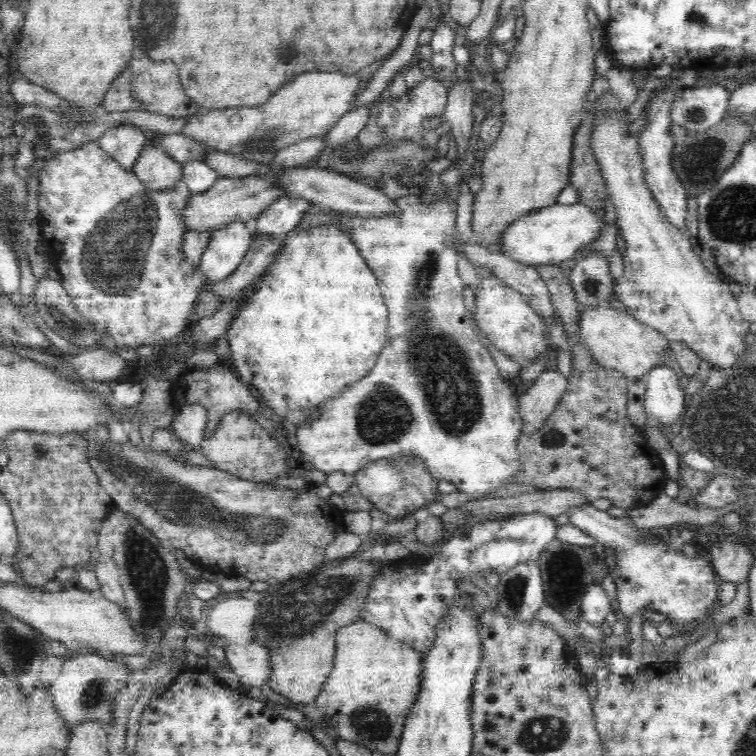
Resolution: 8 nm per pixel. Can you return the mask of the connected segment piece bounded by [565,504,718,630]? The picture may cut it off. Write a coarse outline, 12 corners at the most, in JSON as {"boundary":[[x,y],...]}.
{"boundary":[[591,504],[568,522],[616,558],[626,619],[646,604],[680,628],[718,596],[712,565]]}

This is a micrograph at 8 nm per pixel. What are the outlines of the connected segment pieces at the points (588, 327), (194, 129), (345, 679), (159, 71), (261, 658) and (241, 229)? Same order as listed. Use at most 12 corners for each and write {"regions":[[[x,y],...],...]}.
{"regions":[[[611,306],[582,310],[579,335],[628,382],[675,356],[661,332]],[[308,72],[266,104],[192,116],[182,133],[240,155],[325,135],[353,108],[358,78]],[[339,628],[315,699],[338,738],[396,753],[421,653]],[[137,48],[128,66],[133,99],[160,116],[186,118],[186,96],[174,62]],[[228,644],[226,662],[242,685],[270,682],[265,646]],[[243,222],[210,235],[200,260],[208,283],[220,283],[244,260],[252,240]]]}

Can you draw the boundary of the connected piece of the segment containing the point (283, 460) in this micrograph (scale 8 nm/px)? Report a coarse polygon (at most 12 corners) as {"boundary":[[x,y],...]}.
{"boundary":[[242,411],[197,450],[217,470],[254,483],[288,476],[274,432]]}

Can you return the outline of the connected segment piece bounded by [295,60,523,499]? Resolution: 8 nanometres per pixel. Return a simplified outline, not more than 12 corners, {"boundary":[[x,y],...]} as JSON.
{"boundary":[[476,93],[443,114],[446,200],[338,213],[388,342],[296,430],[307,469],[413,456],[483,499],[523,470],[519,400],[454,247]]}

